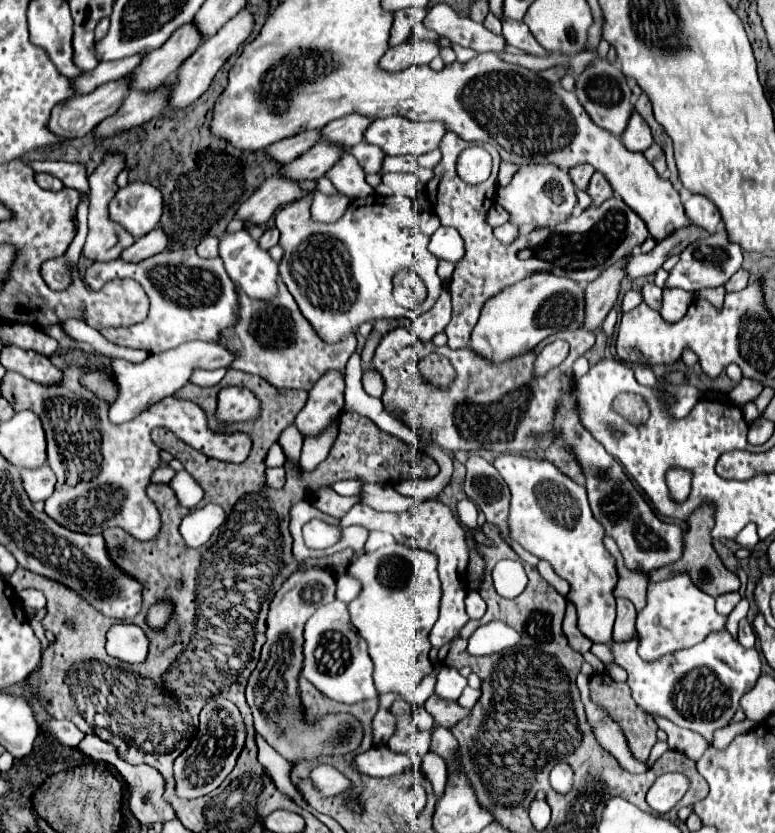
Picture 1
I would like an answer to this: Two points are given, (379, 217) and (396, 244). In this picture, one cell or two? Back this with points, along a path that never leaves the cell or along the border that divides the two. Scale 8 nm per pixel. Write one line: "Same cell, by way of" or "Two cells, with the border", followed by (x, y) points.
Same cell, by way of (388, 231)

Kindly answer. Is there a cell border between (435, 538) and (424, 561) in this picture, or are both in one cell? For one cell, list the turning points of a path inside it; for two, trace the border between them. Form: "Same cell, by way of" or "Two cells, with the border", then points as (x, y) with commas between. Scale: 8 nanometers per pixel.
Two cells, with the border (405, 543), (407, 546), (411, 546), (411, 548), (418, 548), (419, 550), (426, 550), (436, 554), (436, 567), (442, 584), (439, 614)

